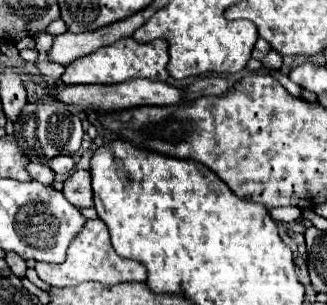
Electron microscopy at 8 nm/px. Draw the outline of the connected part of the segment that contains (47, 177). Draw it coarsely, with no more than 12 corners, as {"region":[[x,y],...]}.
{"region":[[32,162],[30,178],[52,184],[54,172],[46,164]]}

